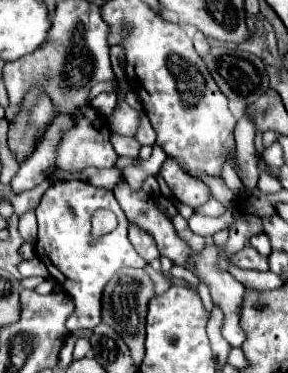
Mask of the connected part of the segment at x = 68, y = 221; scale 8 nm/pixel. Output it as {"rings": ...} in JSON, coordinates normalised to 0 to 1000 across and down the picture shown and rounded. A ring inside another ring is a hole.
{"rings":[[[229,485],[181,496],[153,517],[139,550],[125,555],[125,582],[125,678],[153,700],[167,727],[174,710],[208,727],[194,732],[194,748],[208,748],[215,775],[257,802],[257,839],[229,861],[236,887],[250,893],[264,882],[326,882],[354,861],[354,780],[389,748],[389,737],[431,716],[497,718],[510,710],[444,646],[444,592],[431,566],[417,560],[403,528],[382,512],[319,501],[292,485]],[[243,555],[257,560],[257,576],[243,571]],[[340,555],[382,560],[410,582],[403,614],[354,635],[326,635],[313,603],[313,582]]]}

